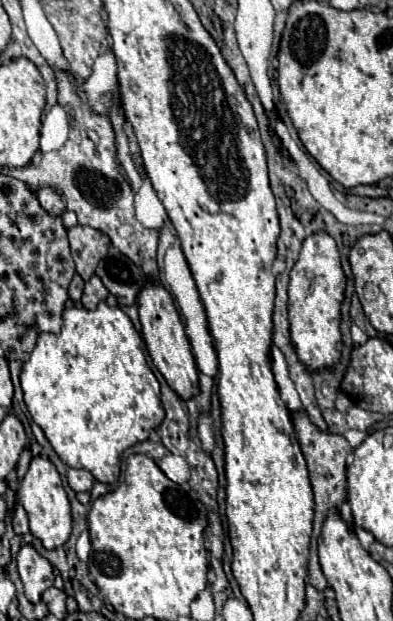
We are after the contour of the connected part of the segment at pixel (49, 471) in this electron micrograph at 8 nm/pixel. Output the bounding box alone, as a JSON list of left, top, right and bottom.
[19,456,71,548]

